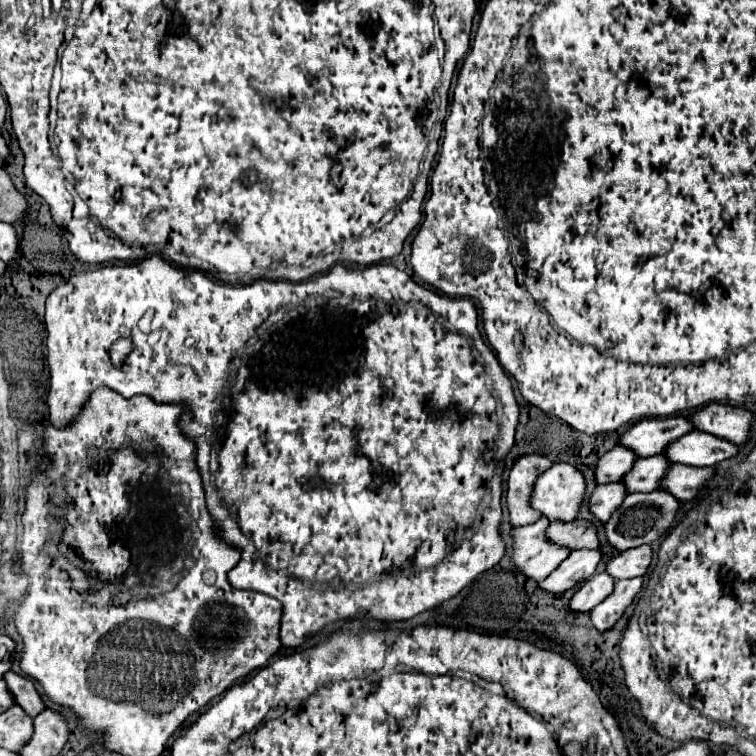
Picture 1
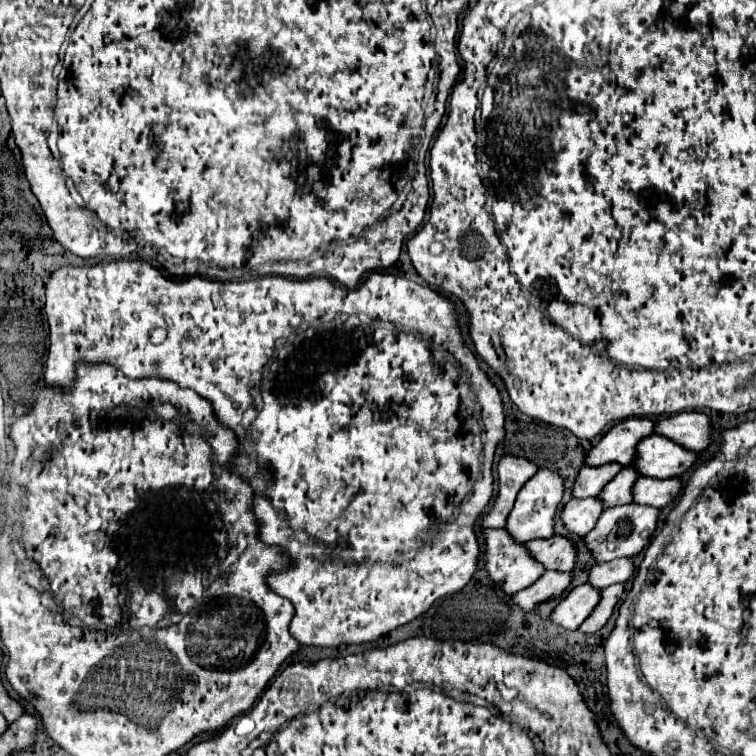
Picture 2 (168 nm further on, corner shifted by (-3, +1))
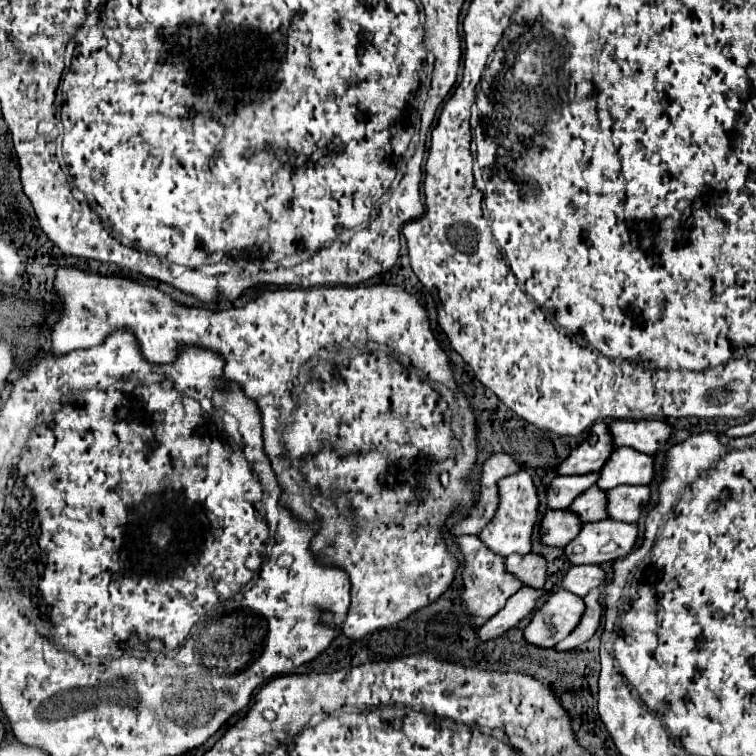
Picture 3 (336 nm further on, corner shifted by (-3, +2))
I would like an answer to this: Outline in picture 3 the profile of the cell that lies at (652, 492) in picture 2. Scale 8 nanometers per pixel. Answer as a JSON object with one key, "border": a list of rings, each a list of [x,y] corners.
{"border":[[[616,486],[608,490],[608,514],[622,522],[636,522],[648,502],[648,486]]]}

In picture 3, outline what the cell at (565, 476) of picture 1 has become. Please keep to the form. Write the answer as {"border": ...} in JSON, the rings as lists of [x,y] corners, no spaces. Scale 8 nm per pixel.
{"border":[[[520,470],[518,474],[512,474],[510,478],[502,478],[500,482],[500,508],[494,516],[494,520],[480,532],[480,538],[486,546],[490,546],[494,552],[508,556],[512,552],[528,554],[532,550],[532,530],[538,524],[538,488],[534,486],[532,476],[526,470]]]}

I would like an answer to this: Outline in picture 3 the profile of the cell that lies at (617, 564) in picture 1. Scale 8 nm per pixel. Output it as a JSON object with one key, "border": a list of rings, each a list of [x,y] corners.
{"border":[[[588,564],[588,566],[572,566],[564,580],[562,580],[562,588],[570,590],[578,596],[588,594],[592,588],[598,588],[600,584],[604,584],[606,580],[606,570],[598,564]]]}

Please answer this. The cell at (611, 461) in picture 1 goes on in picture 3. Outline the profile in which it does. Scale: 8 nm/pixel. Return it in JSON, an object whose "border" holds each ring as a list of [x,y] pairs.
{"border":[[[600,474],[582,476],[556,476],[548,488],[548,508],[568,508],[584,490],[598,482]]]}

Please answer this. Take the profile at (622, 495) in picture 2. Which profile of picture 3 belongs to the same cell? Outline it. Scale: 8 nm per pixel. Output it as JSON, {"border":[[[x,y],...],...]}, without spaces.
{"border":[[[598,486],[588,488],[584,494],[580,494],[580,498],[576,498],[570,506],[570,510],[574,510],[576,514],[580,514],[582,522],[598,522],[608,518],[608,498],[606,492]]]}

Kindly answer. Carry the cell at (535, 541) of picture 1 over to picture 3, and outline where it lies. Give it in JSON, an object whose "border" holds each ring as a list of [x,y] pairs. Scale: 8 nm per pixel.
{"border":[[[468,534],[468,536],[460,536],[456,538],[464,558],[466,558],[466,568],[464,568],[464,594],[462,600],[466,604],[466,610],[472,614],[470,624],[472,626],[482,626],[488,618],[492,618],[504,604],[506,600],[518,592],[522,588],[522,582],[514,576],[508,574],[506,564],[504,564],[504,556],[492,552],[488,546],[484,546],[484,542],[476,536],[476,534]]]}

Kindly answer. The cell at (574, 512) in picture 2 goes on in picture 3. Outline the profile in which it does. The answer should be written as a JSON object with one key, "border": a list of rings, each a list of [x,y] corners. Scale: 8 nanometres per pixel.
{"border":[[[562,508],[562,510],[548,510],[544,514],[544,520],[540,522],[542,526],[542,542],[550,546],[560,546],[564,548],[568,542],[572,542],[582,528],[582,520],[576,512]]]}

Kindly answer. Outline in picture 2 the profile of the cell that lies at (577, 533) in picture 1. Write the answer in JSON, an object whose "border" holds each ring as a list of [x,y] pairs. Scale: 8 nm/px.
{"border":[[[566,537],[528,541],[526,549],[548,571],[570,571],[574,567],[576,549]]]}

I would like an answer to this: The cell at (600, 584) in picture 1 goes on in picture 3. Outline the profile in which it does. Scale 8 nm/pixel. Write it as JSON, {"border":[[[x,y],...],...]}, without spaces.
{"border":[[[568,590],[554,592],[548,602],[532,614],[532,622],[524,630],[524,638],[536,646],[556,646],[582,620],[586,604]]]}

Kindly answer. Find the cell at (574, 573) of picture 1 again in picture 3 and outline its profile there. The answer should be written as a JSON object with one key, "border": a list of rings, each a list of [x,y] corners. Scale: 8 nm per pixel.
{"border":[[[532,586],[520,588],[516,594],[512,594],[508,598],[506,606],[480,628],[480,638],[490,640],[490,638],[496,638],[496,636],[504,634],[506,630],[514,628],[522,618],[530,616],[536,610],[538,598],[542,598],[544,594],[546,594],[544,588],[538,588],[538,590]]]}

